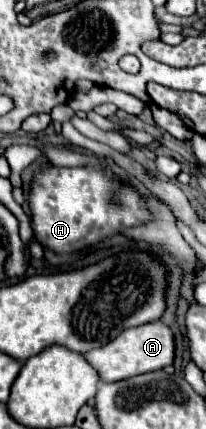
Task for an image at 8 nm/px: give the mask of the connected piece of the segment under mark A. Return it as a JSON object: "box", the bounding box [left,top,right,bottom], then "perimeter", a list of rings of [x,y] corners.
{"box":[84,322,174,382],"perimeter":[[[162,322],[142,324],[130,330],[124,330],[122,336],[116,336],[110,344],[96,348],[94,352],[86,352],[84,358],[98,372],[102,382],[118,382],[138,374],[146,374],[152,370],[162,370],[170,366],[174,360],[174,336],[172,330]]]}

